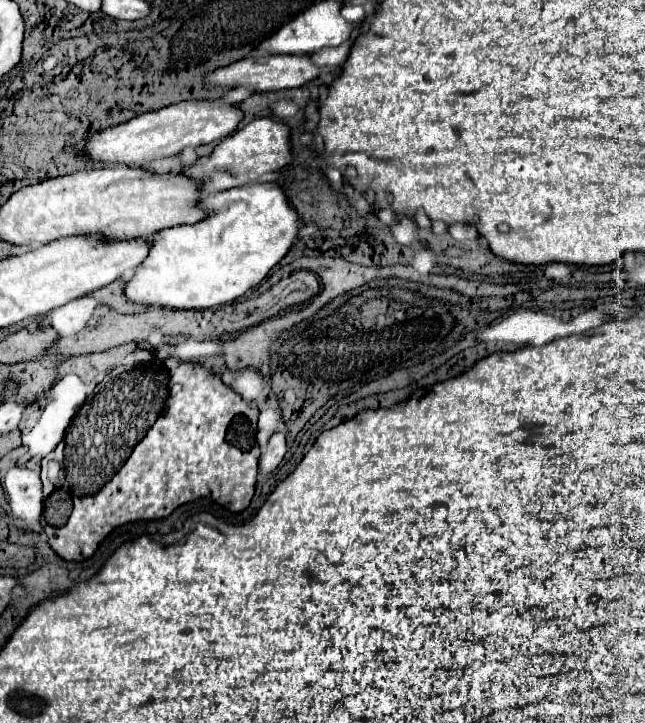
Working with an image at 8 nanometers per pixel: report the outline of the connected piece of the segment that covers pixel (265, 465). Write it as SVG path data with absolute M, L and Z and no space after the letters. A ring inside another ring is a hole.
M275 433L275 435L269 439L269 443L267 443L267 447L263 449L263 453L261 453L259 471L261 471L261 473L271 473L271 471L281 463L285 451L287 451L287 449L285 449L285 435L283 435L283 433Z

